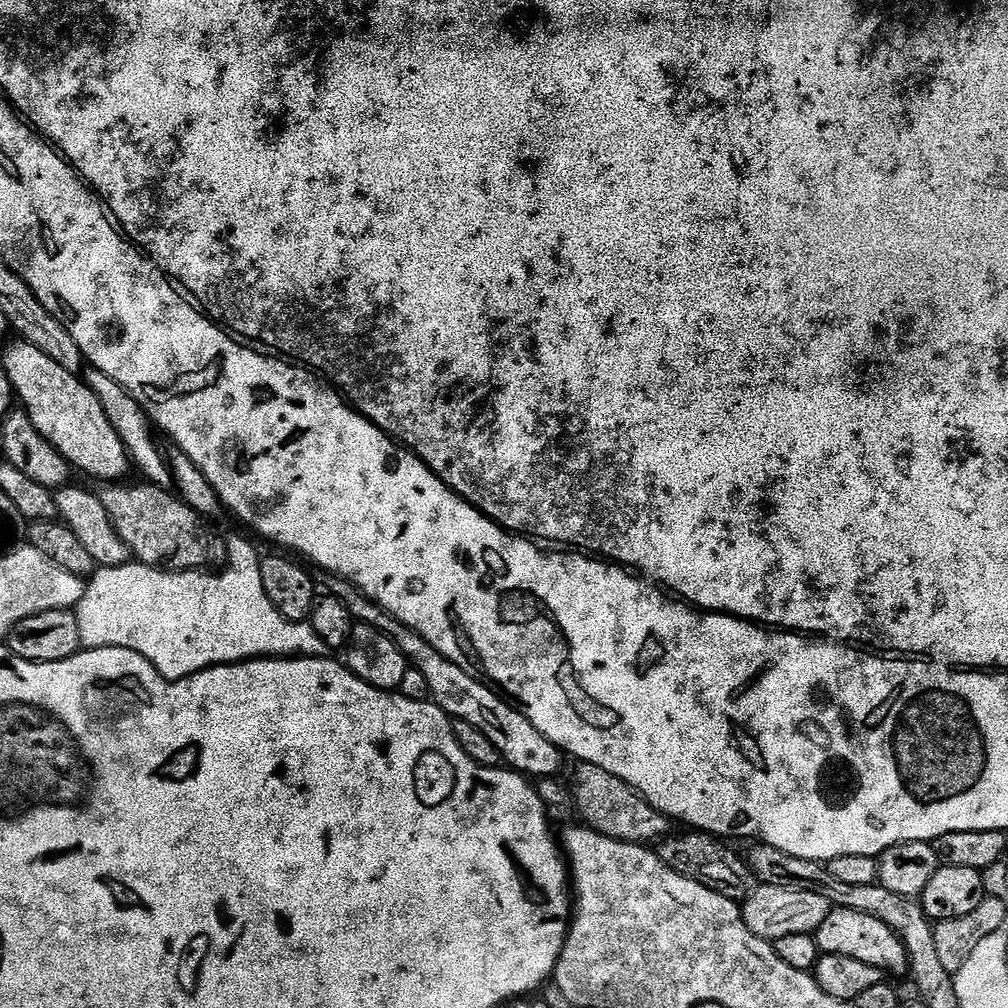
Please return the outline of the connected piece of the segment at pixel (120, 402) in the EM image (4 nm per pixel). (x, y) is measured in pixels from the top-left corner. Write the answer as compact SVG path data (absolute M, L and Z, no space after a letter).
M91 366L85 367L82 379L88 389L96 395L98 402L102 402L102 410L106 410L106 418L110 418L110 426L114 426L118 438L122 438L122 446L126 446L131 467L135 471L137 468L144 475L141 477L147 483L159 488L171 489L172 465L166 452L164 456L163 450L156 445L157 433L154 431L154 425L149 420L147 412L140 408L140 403L121 384L114 382L110 374L102 374L102 370Z

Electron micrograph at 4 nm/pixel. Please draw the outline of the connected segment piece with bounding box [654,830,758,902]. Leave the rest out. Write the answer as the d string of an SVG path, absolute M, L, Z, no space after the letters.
M684 830L681 836L669 834L655 845L654 851L657 856L670 866L678 874L722 894L726 898L743 902L747 900L752 889L757 887L758 881L748 868L747 859L740 856L732 848L727 848L723 839L708 835L707 832Z

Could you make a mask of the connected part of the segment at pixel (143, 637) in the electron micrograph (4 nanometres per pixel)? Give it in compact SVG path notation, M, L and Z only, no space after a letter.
M232 536L228 540L228 564L229 568L221 576L207 576L207 571L197 570L194 572L165 572L163 568L151 568L139 562L129 562L113 568L97 567L90 579L84 585L82 598L75 606L76 621L78 622L78 634L80 643L85 649L89 648L125 648L142 654L167 680L181 680L187 676L193 676L207 668L213 668L219 664L239 664L245 660L257 658L299 658L302 656L327 657L330 649L318 634L314 634L311 623L294 622L282 618L278 610L274 610L274 602L266 598L266 590L262 590L262 570L260 569L261 553L256 553L256 548L244 536Z

